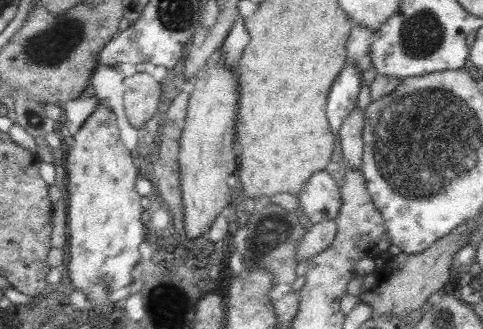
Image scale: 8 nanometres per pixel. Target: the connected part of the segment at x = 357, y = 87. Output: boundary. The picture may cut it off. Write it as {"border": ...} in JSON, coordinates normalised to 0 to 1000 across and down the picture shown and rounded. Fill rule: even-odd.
{"border":[[[716,195],[694,237],[681,310],[677,310],[677,359],[685,398],[698,407],[714,359],[737,328],[743,280],[747,280],[747,210],[735,198]]]}

